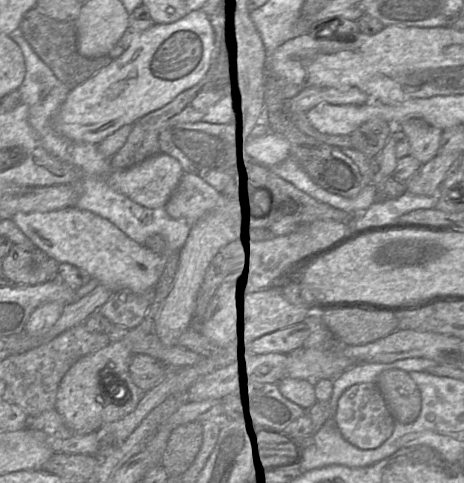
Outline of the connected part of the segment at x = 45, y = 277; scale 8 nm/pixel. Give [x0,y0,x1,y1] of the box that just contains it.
[1,244,60,285]

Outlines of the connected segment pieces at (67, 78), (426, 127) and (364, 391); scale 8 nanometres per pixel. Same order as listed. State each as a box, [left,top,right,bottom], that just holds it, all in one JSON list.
[[19,9,112,89],[401,118,443,165],[335,382,396,450]]

